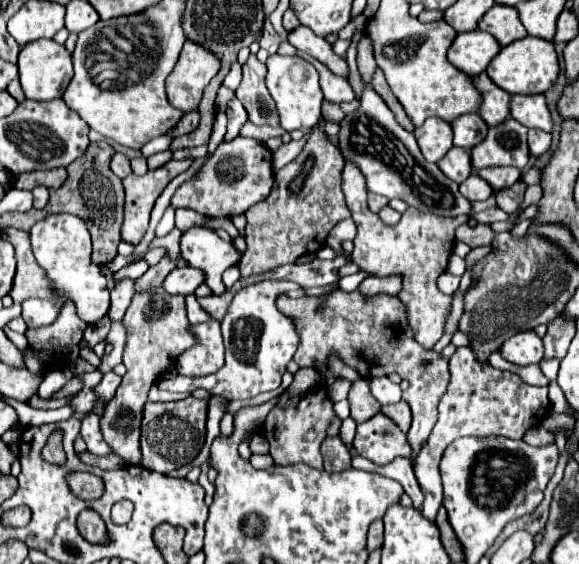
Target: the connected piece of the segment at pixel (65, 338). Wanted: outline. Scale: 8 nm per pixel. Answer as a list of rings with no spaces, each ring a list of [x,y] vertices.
[[[67,302],[67,306],[61,310],[61,316],[55,320],[55,324],[45,328],[31,328],[25,332],[29,346],[37,350],[59,350],[67,346],[75,346],[83,338],[83,330],[87,324],[75,316],[75,306]]]

